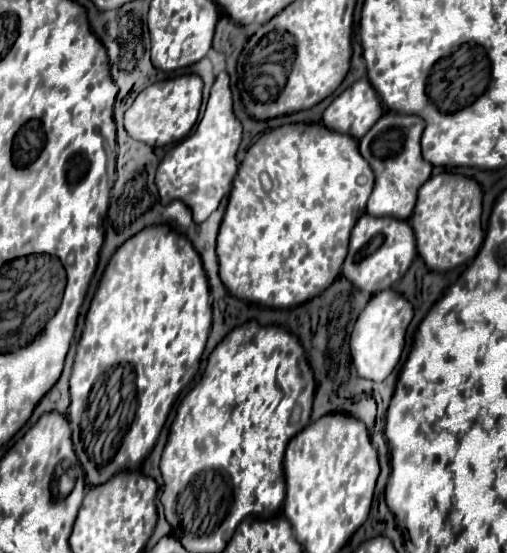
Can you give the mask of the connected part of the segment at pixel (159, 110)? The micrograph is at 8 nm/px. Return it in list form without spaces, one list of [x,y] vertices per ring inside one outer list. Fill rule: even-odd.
[[[197,74],[177,76],[145,88],[135,98],[131,108],[125,112],[127,134],[153,148],[183,140],[197,122],[201,108],[201,88],[203,88],[203,80]]]

